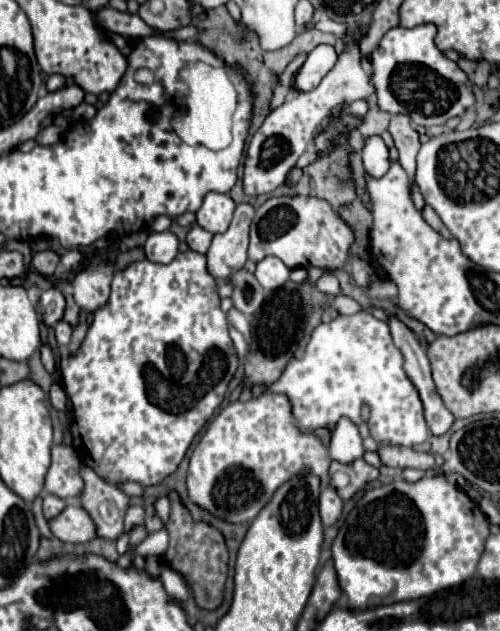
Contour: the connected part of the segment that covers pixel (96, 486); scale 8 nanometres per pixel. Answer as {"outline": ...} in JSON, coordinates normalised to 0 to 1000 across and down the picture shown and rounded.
{"outline":[[[162,739],[170,777],[158,786],[162,802],[194,834],[194,849],[234,856],[246,846],[246,818],[258,805],[258,786],[226,767],[206,764],[178,739]]]}

